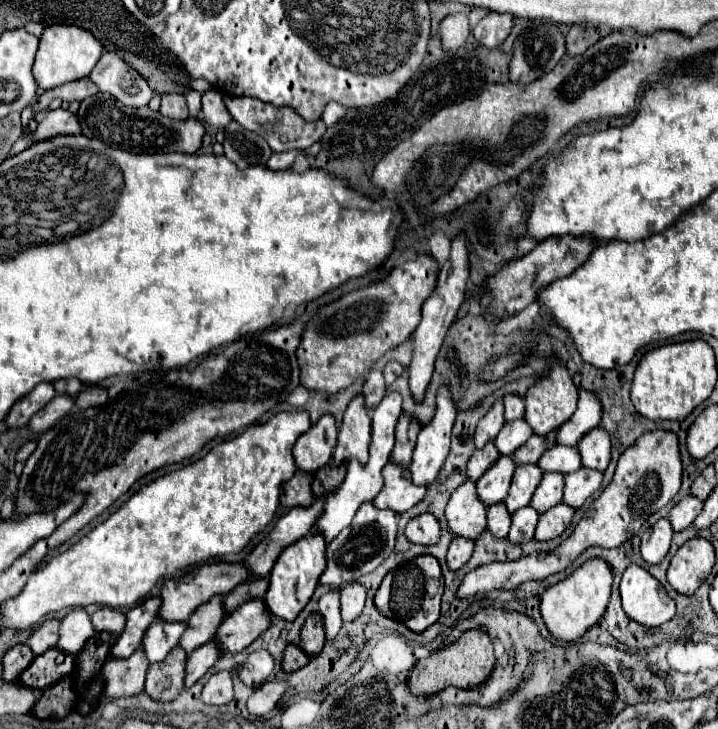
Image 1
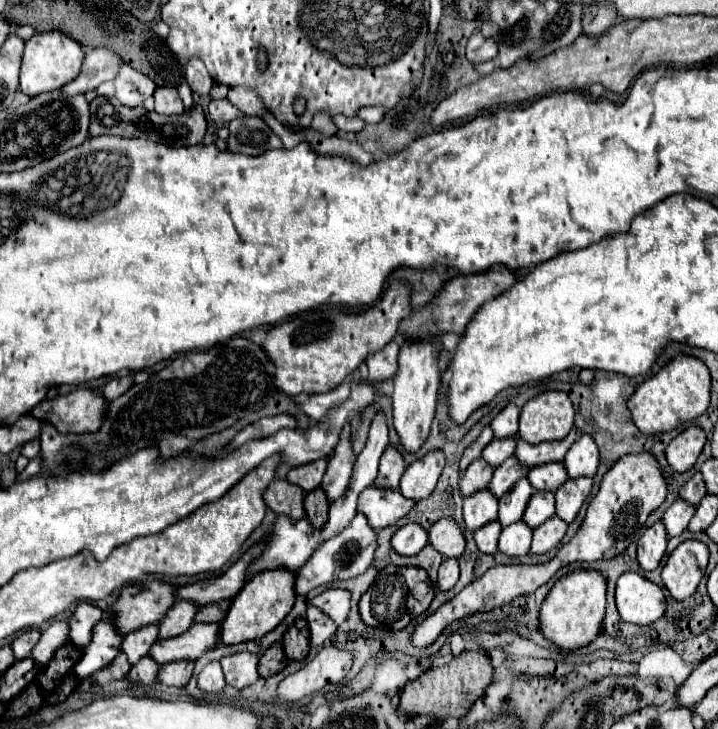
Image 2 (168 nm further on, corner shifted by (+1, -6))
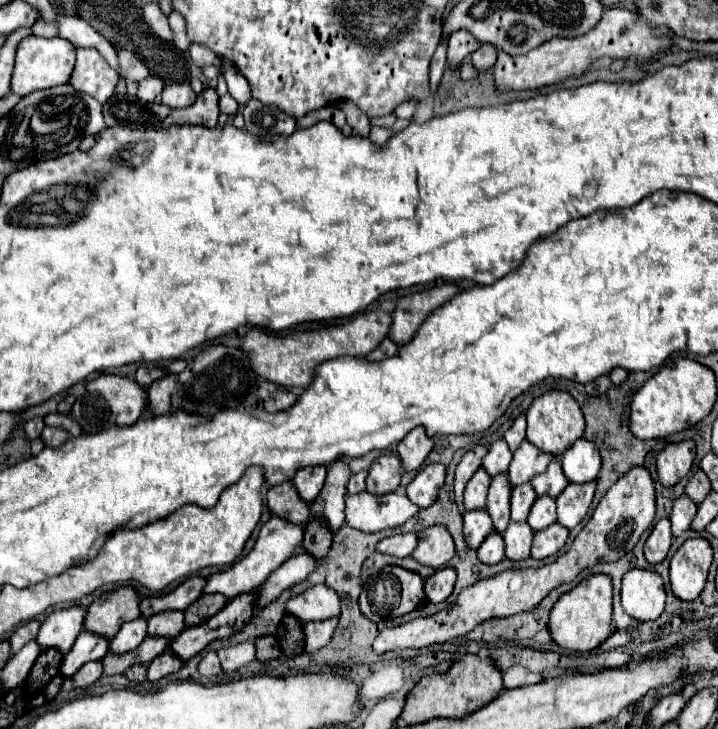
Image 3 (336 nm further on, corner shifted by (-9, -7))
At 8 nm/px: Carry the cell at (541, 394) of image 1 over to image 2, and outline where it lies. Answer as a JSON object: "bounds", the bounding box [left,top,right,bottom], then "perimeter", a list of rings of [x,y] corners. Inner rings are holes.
{"bounds":[518,391,574,443],"perimeter":[[[546,391],[532,397],[520,411],[518,435],[526,443],[558,441],[568,435],[574,425],[574,405],[562,391]]]}

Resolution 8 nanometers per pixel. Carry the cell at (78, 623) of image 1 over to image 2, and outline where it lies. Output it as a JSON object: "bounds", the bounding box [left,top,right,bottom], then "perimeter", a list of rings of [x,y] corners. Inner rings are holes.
{"bounds":[30,621,68,665],"perimeter":[[[54,621],[48,629],[42,631],[42,637],[36,643],[30,657],[36,661],[36,665],[46,665],[52,661],[54,653],[64,643],[68,643],[68,623],[66,621]]]}

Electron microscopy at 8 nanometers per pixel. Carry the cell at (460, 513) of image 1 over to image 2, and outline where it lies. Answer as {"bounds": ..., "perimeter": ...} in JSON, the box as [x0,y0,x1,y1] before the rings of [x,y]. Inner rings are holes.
{"bounds":[428,517,466,557],"perimeter":[[[454,517],[438,519],[430,527],[428,539],[434,545],[434,549],[442,553],[442,557],[460,557],[466,547],[464,529],[454,521]]]}

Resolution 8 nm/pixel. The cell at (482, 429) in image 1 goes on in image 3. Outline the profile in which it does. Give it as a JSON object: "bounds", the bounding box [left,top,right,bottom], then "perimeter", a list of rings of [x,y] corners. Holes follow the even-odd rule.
{"bounds":[454,446,488,512],"perimeter":[[[478,446],[478,448],[466,452],[464,458],[460,460],[458,468],[456,468],[456,476],[454,476],[454,500],[456,500],[460,512],[464,512],[464,506],[462,506],[464,486],[466,486],[466,482],[472,478],[472,474],[480,468],[480,462],[482,462],[486,450],[488,450],[486,446]]]}

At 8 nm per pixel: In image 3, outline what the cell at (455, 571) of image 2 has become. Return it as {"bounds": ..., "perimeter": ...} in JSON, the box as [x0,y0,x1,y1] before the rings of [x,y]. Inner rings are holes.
{"bounds":[424,568,456,604],"perimeter":[[[440,568],[440,570],[436,570],[432,576],[428,576],[424,580],[426,600],[434,602],[434,604],[444,602],[452,594],[454,582],[456,582],[456,572],[452,568]]]}

